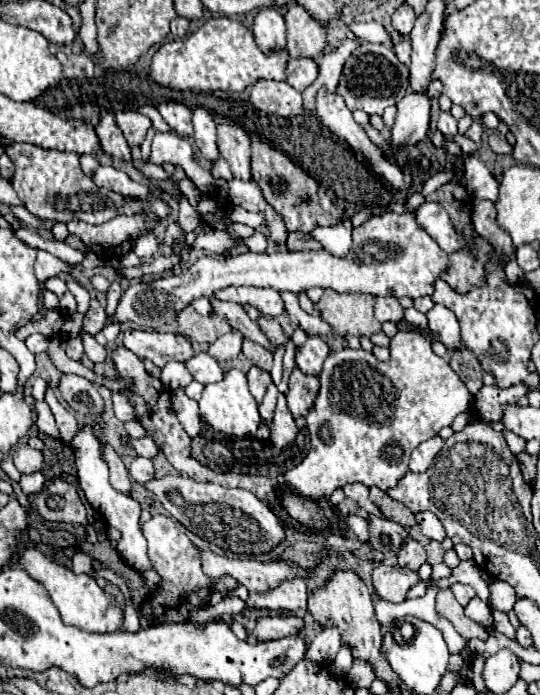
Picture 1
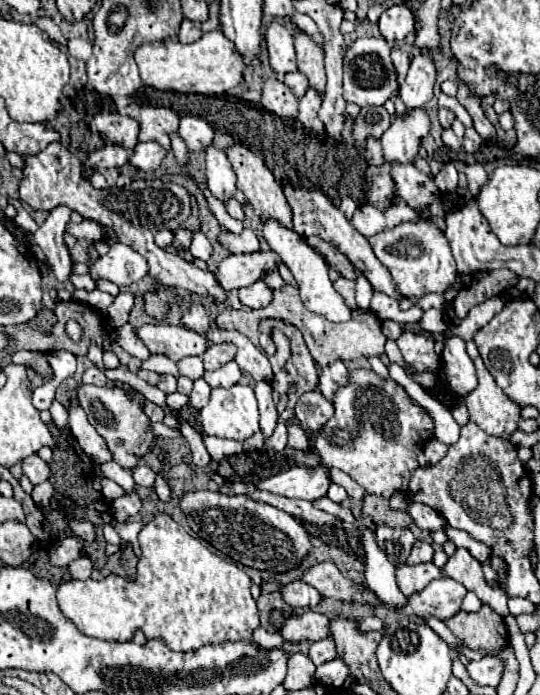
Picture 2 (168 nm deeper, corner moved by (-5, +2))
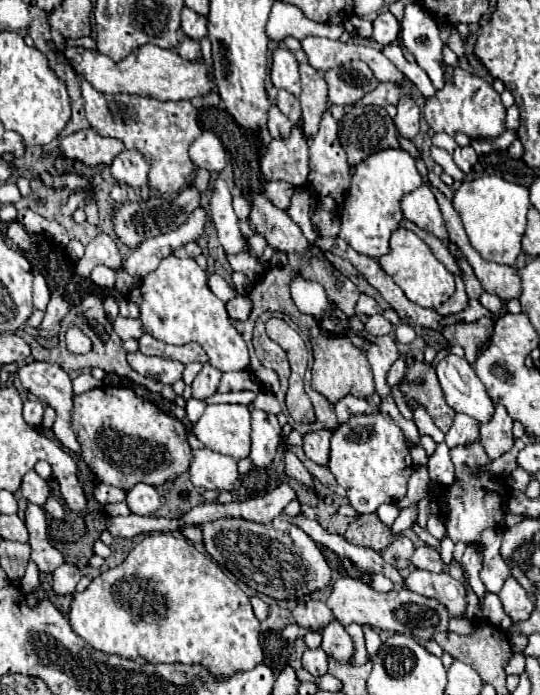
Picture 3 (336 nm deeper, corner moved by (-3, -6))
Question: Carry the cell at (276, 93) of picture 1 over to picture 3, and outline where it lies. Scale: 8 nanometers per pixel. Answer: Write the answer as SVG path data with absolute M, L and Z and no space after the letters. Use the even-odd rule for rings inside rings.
M273 105L269 109L269 123L267 123L267 127L269 127L269 133L271 133L273 139L285 139L285 137L289 137L291 129L293 129L293 123L279 111L277 105Z

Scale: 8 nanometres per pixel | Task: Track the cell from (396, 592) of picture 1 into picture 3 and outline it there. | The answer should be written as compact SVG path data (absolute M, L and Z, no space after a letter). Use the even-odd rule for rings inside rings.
M415 569L405 579L405 587L423 597L431 597L443 603L449 611L449 617L461 619L465 615L465 607L467 607L465 587L459 581L455 581L447 571L431 573L431 571Z

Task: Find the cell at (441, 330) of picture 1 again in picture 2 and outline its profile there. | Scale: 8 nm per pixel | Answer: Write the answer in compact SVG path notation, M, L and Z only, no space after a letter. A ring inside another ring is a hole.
M449 335L443 349L443 381L447 389L467 395L477 387L475 365L465 351L465 341L459 335Z

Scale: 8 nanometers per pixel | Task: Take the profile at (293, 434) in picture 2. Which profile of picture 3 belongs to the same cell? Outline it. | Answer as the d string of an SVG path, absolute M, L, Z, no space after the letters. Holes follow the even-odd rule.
M291 451L285 453L285 473L287 473L287 477L293 477L299 483L303 483L305 487L309 487L309 489L315 491L315 483L313 483L311 473L303 467L303 463Z

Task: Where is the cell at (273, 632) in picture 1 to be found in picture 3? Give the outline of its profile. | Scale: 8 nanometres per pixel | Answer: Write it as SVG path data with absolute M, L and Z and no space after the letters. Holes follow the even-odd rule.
M331 621L321 633L323 633L323 651L329 657L335 657L337 661L343 663L349 663L353 659L355 655L353 639L339 621Z

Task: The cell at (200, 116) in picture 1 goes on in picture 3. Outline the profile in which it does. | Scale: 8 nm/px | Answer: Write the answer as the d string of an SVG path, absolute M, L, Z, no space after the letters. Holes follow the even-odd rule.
M217 179L213 185L213 197L211 197L211 217L217 229L217 237L221 247L225 249L227 255L233 253L249 253L249 245L247 239L241 235L239 229L239 219L233 213L231 207L231 193L229 187L223 179Z

